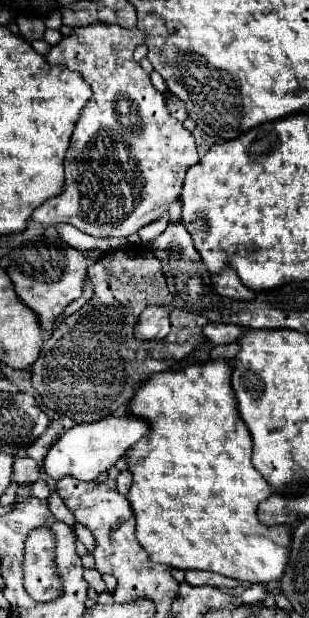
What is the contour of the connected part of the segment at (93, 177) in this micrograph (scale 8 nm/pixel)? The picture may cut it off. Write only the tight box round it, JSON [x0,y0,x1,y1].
[31,22,199,238]

